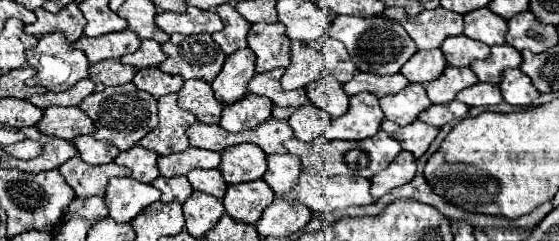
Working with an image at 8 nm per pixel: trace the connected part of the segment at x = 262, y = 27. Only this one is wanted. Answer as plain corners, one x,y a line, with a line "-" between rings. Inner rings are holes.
282,22
252,24
248,32
248,48
256,54
256,72
270,72
290,64
290,38
284,34

